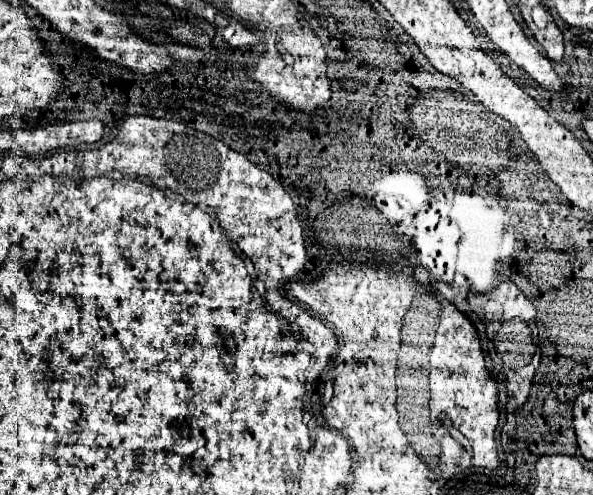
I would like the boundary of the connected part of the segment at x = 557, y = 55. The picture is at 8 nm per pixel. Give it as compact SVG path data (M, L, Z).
M547 17L547 23L545 23L543 29L531 27L531 33L545 47L549 59L553 59L553 61L563 59L563 35L561 35L559 27L553 23L551 17Z

